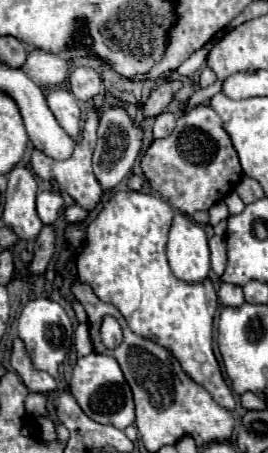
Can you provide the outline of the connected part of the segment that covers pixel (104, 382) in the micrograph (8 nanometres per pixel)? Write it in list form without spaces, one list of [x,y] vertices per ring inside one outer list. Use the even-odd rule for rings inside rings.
[[[93,352],[89,356],[79,358],[73,368],[73,374],[71,374],[69,390],[77,398],[83,412],[99,424],[111,424],[119,430],[125,430],[127,426],[131,426],[135,422],[133,394],[119,368],[119,362],[113,356]]]

